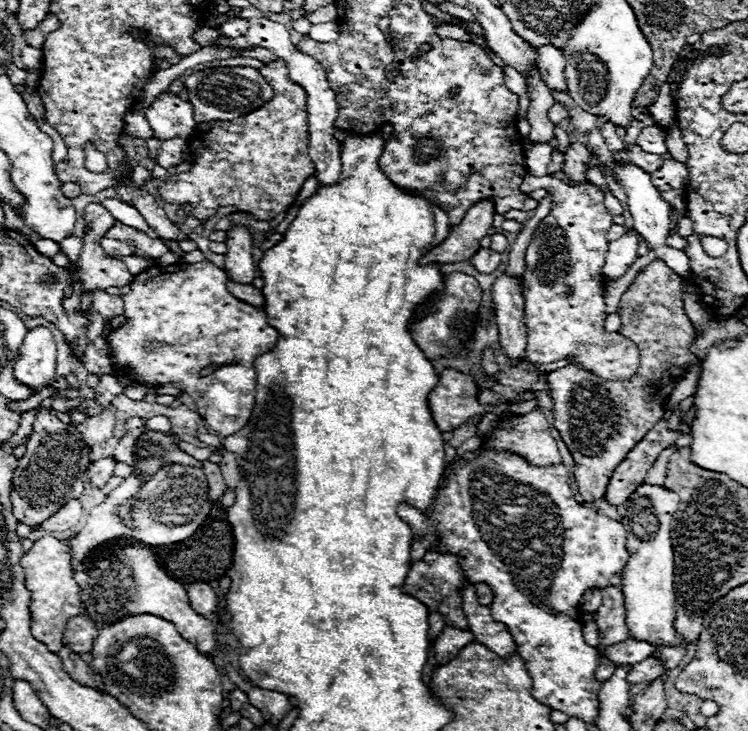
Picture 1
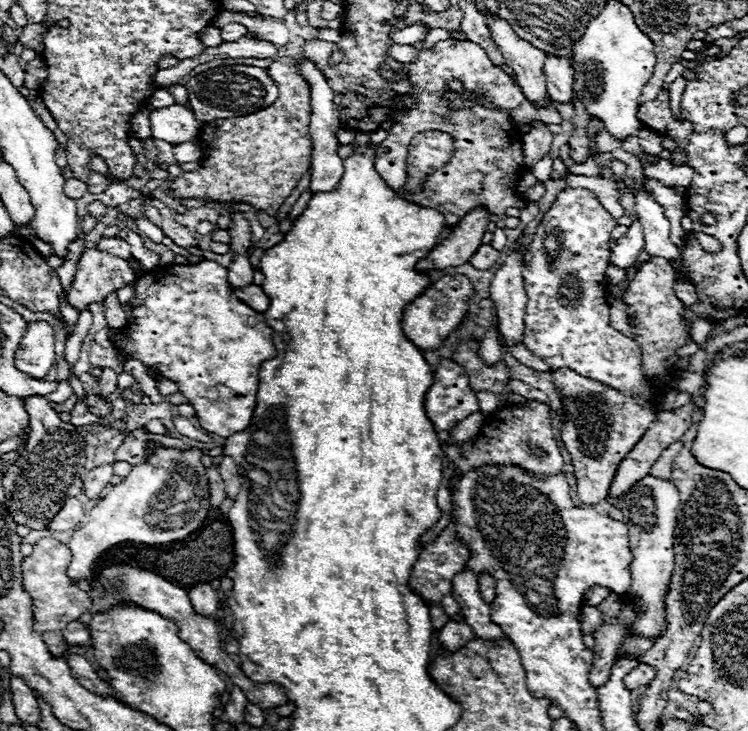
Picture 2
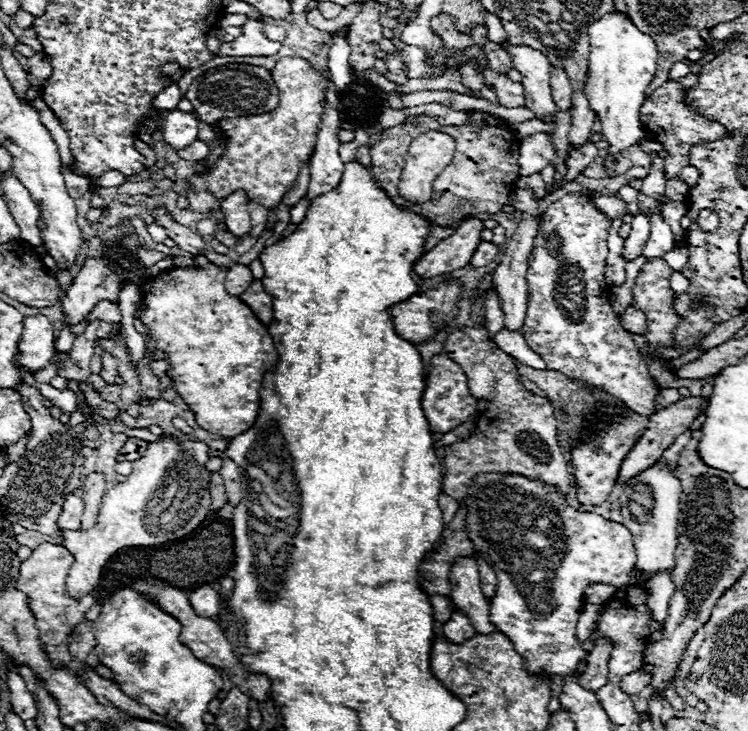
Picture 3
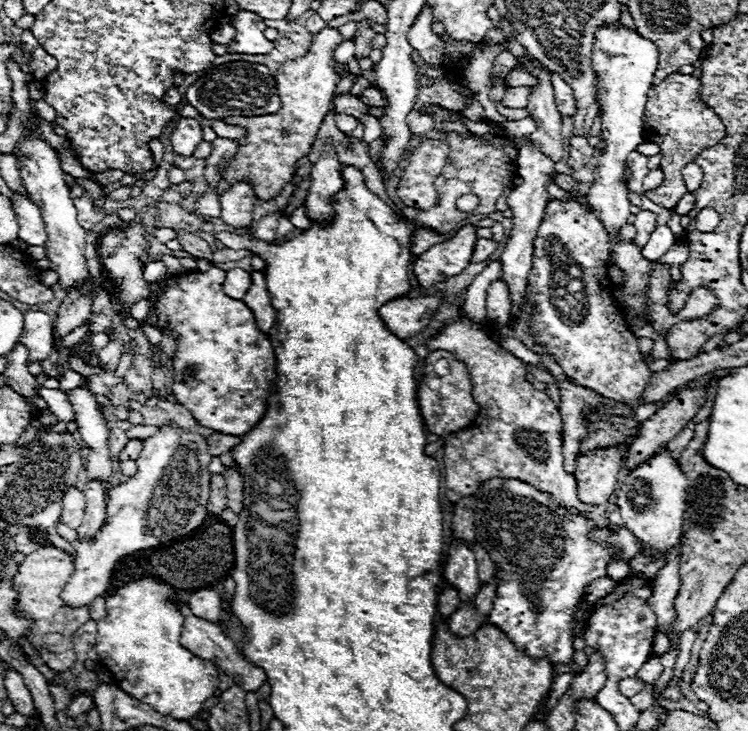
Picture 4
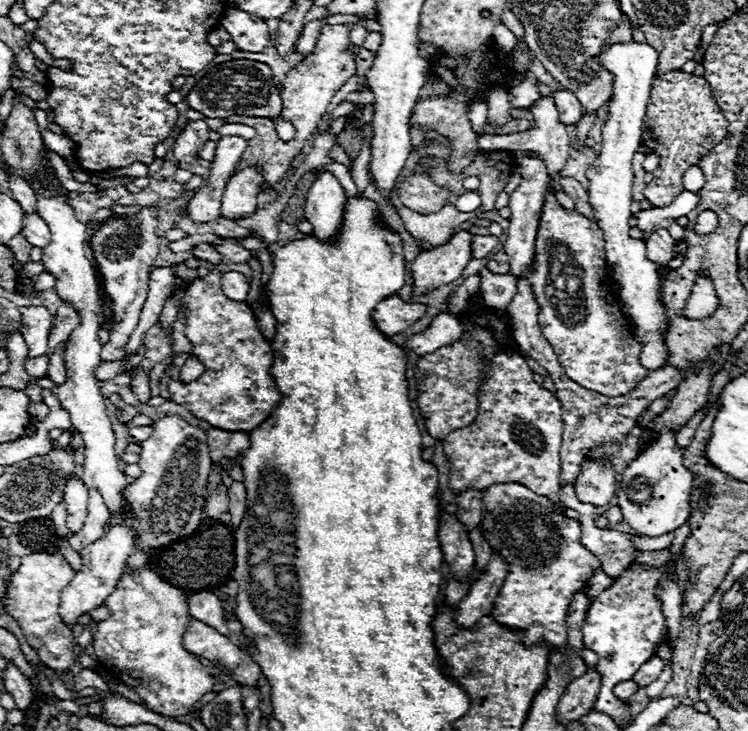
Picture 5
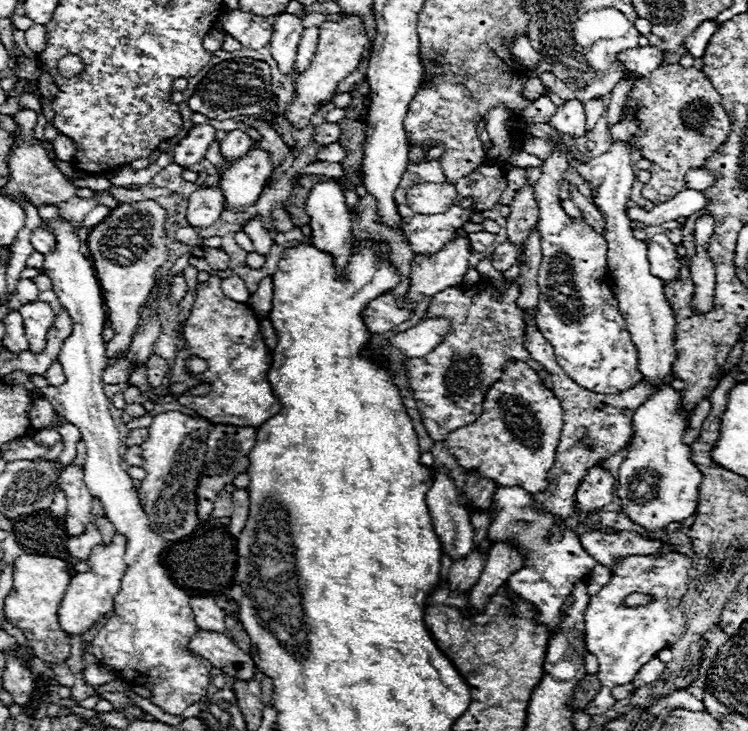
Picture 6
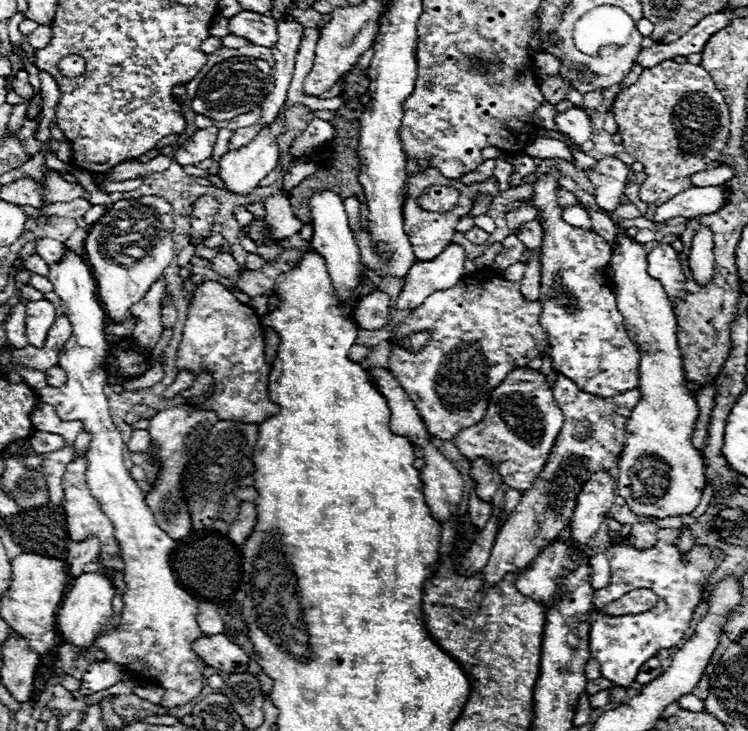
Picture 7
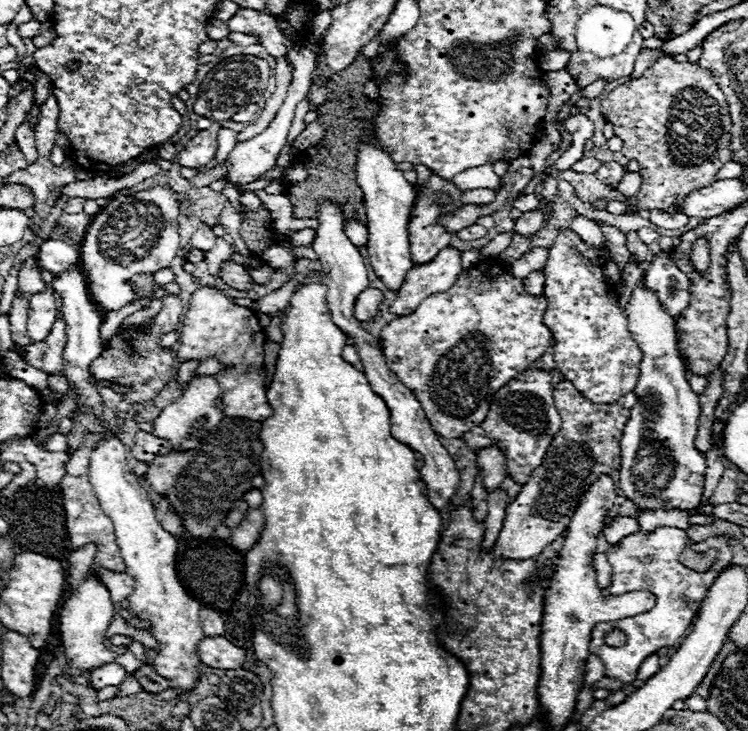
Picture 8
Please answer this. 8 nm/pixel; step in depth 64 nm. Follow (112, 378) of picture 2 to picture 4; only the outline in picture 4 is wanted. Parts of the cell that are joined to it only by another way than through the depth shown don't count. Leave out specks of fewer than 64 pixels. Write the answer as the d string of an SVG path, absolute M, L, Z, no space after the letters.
M110 340L110 342L98 352L98 356L100 356L100 364L102 364L106 370L114 372L116 366L118 366L118 362L120 362L120 356L122 356L122 344L120 344L120 340Z

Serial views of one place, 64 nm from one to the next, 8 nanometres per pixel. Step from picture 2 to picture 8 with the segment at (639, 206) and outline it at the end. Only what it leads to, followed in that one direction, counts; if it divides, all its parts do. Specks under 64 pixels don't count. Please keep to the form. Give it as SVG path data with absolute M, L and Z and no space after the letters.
M660 252L654 256L650 268L646 270L644 284L650 292L656 294L662 308L674 320L678 320L682 316L682 312L688 308L690 280L680 268L676 268L676 264L670 260L668 252Z

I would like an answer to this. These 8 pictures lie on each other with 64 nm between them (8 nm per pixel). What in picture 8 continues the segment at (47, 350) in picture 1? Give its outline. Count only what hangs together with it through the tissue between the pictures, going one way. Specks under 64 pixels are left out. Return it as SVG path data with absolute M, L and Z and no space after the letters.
M42 270L42 278L46 282L46 290L34 294L28 308L28 332L32 340L46 340L58 316L56 298L54 298L56 292L52 288L52 274L48 270Z

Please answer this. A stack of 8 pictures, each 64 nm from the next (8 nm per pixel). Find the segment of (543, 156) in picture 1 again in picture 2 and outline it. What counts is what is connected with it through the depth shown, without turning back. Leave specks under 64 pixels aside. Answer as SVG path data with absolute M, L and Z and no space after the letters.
M544 158L540 160L534 168L532 168L532 174L538 178L538 180L550 180L550 174L552 174L552 158Z

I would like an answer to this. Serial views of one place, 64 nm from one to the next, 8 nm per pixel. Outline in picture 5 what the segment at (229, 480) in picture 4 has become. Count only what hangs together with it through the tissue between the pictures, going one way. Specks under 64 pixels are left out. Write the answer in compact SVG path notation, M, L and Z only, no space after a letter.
M232 482L230 490L228 490L228 498L230 498L230 514L232 514L232 526L238 528L244 512L246 512L246 488L240 482Z

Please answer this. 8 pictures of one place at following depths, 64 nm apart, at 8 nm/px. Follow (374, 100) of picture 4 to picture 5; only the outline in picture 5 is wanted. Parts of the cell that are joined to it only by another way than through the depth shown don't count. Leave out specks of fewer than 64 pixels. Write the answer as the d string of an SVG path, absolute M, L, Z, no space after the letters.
M364 90L364 92L352 92L344 98L346 102L360 102L360 104L372 104L374 102L374 96L370 90Z

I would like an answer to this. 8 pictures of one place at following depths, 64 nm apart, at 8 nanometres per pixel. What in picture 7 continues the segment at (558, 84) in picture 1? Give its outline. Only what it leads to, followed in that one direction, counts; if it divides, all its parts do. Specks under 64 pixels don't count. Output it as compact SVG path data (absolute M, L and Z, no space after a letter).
M578 106L568 108L562 114L556 114L554 122L556 122L556 130L568 134L578 146L582 146L592 136L592 122Z

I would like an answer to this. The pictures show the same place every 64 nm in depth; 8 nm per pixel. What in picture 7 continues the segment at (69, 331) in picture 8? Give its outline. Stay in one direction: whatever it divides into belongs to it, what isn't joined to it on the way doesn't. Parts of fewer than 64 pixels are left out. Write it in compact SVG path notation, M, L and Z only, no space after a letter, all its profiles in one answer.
M70 250L70 254L60 264L50 266L48 280L62 300L62 314L72 324L72 334L60 356L60 368L66 372L68 380L62 388L50 386L49 389L46 386L36 394L40 402L52 404L56 408L62 422L82 420L84 428L92 434L86 452L86 484L92 496L100 502L102 512L112 520L114 536L120 544L122 560L126 564L124 576L128 590L122 596L122 622L116 626L116 630L104 632L96 640L96 646L106 652L108 662L122 664L132 672L136 668L154 670L148 674L164 682L158 686L166 690L160 704L168 708L180 708L198 696L204 688L202 672L206 664L192 650L192 642L202 636L202 630L196 622L198 606L196 600L186 590L182 590L174 578L170 554L176 546L176 540L158 528L150 508L146 506L146 494L124 466L124 442L110 418L108 400L104 396L104 386L108 382L100 364L108 356L108 342L104 340L106 314L100 306L92 272L88 264Z

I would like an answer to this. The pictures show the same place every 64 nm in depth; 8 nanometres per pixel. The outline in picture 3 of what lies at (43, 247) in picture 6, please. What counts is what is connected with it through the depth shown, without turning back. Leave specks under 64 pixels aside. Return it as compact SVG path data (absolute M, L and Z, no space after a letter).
M14 174L2 176L2 188L4 188L4 198L10 204L10 214L14 216L14 220L18 220L18 226L22 230L20 240L30 246L40 246L42 244L42 230L38 226L40 208L36 206L28 190L18 182Z

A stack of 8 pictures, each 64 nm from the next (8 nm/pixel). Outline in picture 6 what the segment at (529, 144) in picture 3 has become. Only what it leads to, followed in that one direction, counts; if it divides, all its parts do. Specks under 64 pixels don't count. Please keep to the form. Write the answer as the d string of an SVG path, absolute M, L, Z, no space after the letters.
M532 168L532 174L530 174L530 180L532 184L524 186L522 190L518 190L516 198L512 200L510 204L510 214L506 218L506 230L508 230L508 240L516 242L520 246L520 254L524 254L524 246L522 246L522 240L530 234L530 230L538 224L538 204L536 204L536 198L534 198L534 192L532 192L532 186L534 182L538 180L538 174L540 170L538 168Z

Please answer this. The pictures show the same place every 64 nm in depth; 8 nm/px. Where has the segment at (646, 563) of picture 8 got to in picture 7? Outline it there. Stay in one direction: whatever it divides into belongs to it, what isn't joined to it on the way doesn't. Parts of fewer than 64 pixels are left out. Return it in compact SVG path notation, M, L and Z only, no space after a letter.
M668 528L656 532L656 544L650 550L638 550L628 546L626 542L606 550L606 556L610 560L612 578L610 584L602 590L596 590L594 604L602 606L608 604L620 596L624 596L630 590L648 588L658 594L658 604L650 612L642 612L638 616L618 616L610 620L592 620L590 622L590 656L594 656L600 662L602 678L612 680L618 686L628 686L636 680L636 674L640 666L652 658L662 648L676 646L692 620L694 608L700 604L702 598L702 586L708 582L716 566L724 560L724 554L710 546L694 546L692 552L688 552L688 562L682 562L682 554L676 546L676 538L680 536L680 530Z

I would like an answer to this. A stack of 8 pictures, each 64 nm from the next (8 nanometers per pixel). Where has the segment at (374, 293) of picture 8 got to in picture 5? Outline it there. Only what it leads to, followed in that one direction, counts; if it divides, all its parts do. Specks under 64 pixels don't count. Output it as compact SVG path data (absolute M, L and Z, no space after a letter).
M388 296L372 310L372 320L382 334L398 334L424 314L424 304L406 304L400 296Z

